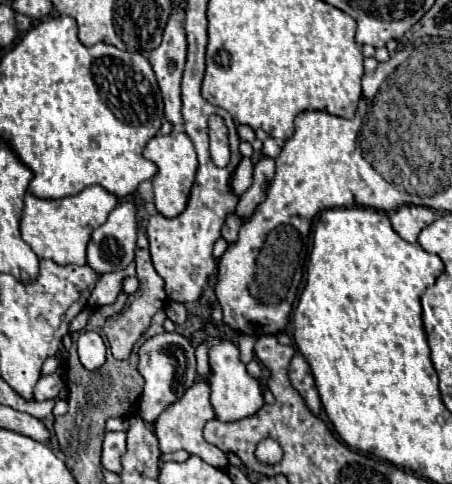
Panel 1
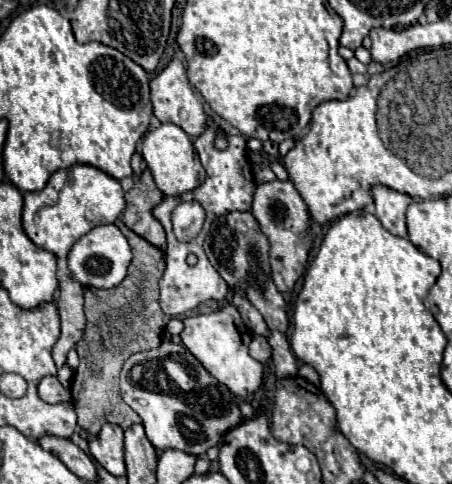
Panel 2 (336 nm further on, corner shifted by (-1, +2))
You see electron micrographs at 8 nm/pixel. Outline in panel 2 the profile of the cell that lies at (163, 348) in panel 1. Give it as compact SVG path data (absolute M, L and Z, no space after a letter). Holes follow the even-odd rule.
M164 340L160 348L146 350L130 356L120 372L120 392L124 402L142 418L146 428L146 436L156 450L180 450L190 456L204 456L212 446L220 442L220 436L232 428L236 428L244 418L240 412L240 404L234 394L212 378L206 368L182 346L170 340Z

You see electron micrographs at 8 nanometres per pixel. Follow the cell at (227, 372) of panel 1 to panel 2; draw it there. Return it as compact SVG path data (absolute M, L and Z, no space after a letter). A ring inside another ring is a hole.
M228 304L220 308L218 312L212 314L200 314L200 316L190 316L184 320L184 330L180 332L182 344L200 360L200 364L224 386L230 388L236 396L246 398L248 394L254 394L260 384L262 384L262 364L254 360L248 354L248 344L250 344L250 330L240 318L240 312Z

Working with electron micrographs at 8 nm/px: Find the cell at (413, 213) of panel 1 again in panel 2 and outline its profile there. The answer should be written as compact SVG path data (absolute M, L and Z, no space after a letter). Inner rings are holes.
M372 186L370 194L374 198L374 206L376 206L376 218L380 220L380 224L394 236L402 236L406 238L406 208L412 202L412 198L408 194L396 192L388 186Z

